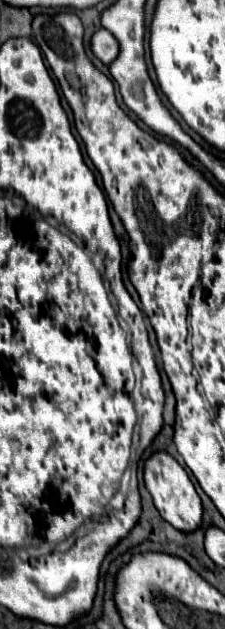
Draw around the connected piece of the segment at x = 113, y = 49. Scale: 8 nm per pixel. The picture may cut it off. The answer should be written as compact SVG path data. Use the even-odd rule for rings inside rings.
M98 30L94 32L90 40L90 50L94 52L98 60L102 60L104 64L110 64L114 56L118 54L118 44L116 44L116 38L108 30Z

